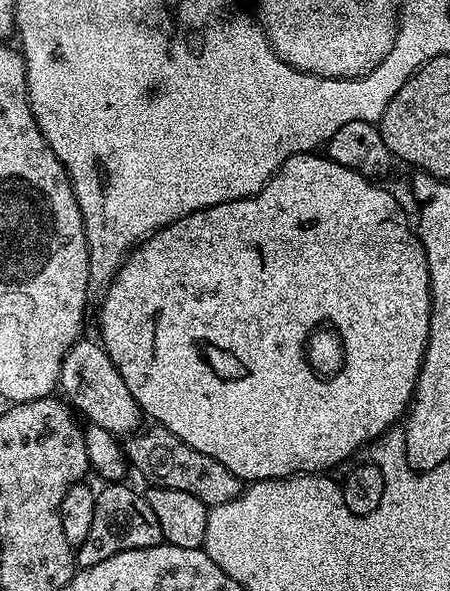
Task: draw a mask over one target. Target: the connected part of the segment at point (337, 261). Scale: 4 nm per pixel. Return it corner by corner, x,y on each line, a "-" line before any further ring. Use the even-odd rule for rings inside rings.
317,151
300,153
280,165
277,172
273,174
272,179
253,197
219,203
215,207
200,209
175,223
164,225
162,229
152,233
146,241
141,242
126,257
125,262
121,264
121,268
117,270
113,280
109,282
104,290
104,293
106,293
105,298
101,301
101,337
99,336
99,341
100,344
105,346
111,363
115,363
119,375
123,375
123,383
127,383
127,391
131,391
131,395
135,395
142,414
148,420
149,417
153,420
150,422
156,423
162,429
171,431
171,435
175,435
180,441
187,443
187,447
191,447
195,451
203,451
203,455
211,455
211,459
223,463
223,467
227,467
227,471
231,471
231,475
235,475
242,483
252,483
255,481
270,481
276,477
290,477
296,473
333,471
329,469
335,468
340,461
347,460
356,449
364,450
370,441
381,436
388,429
394,428
406,416
419,379
425,348
429,342
429,328
431,327
429,264
427,263
427,255
420,236
415,232
414,226
413,229
409,226
408,215
401,210
400,203
387,190
380,189
377,185
380,184
374,183
370,178
359,175
339,163
335,163
328,155
322,155

